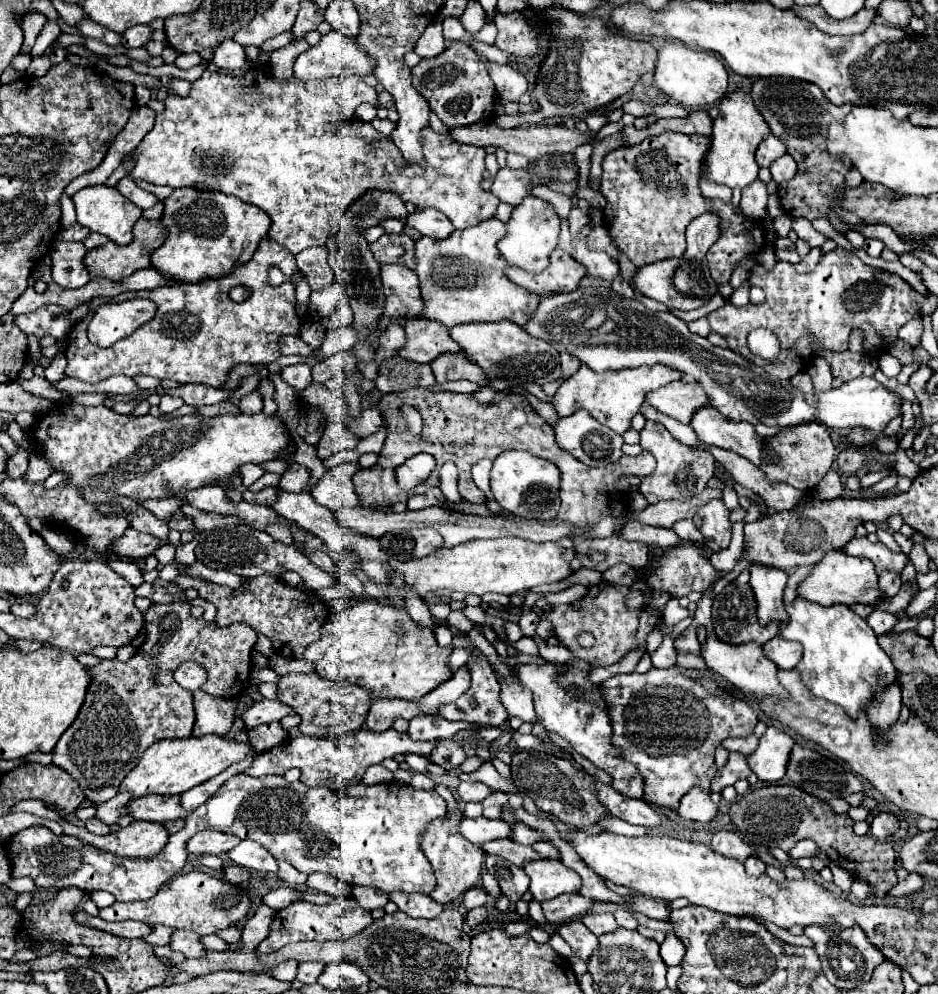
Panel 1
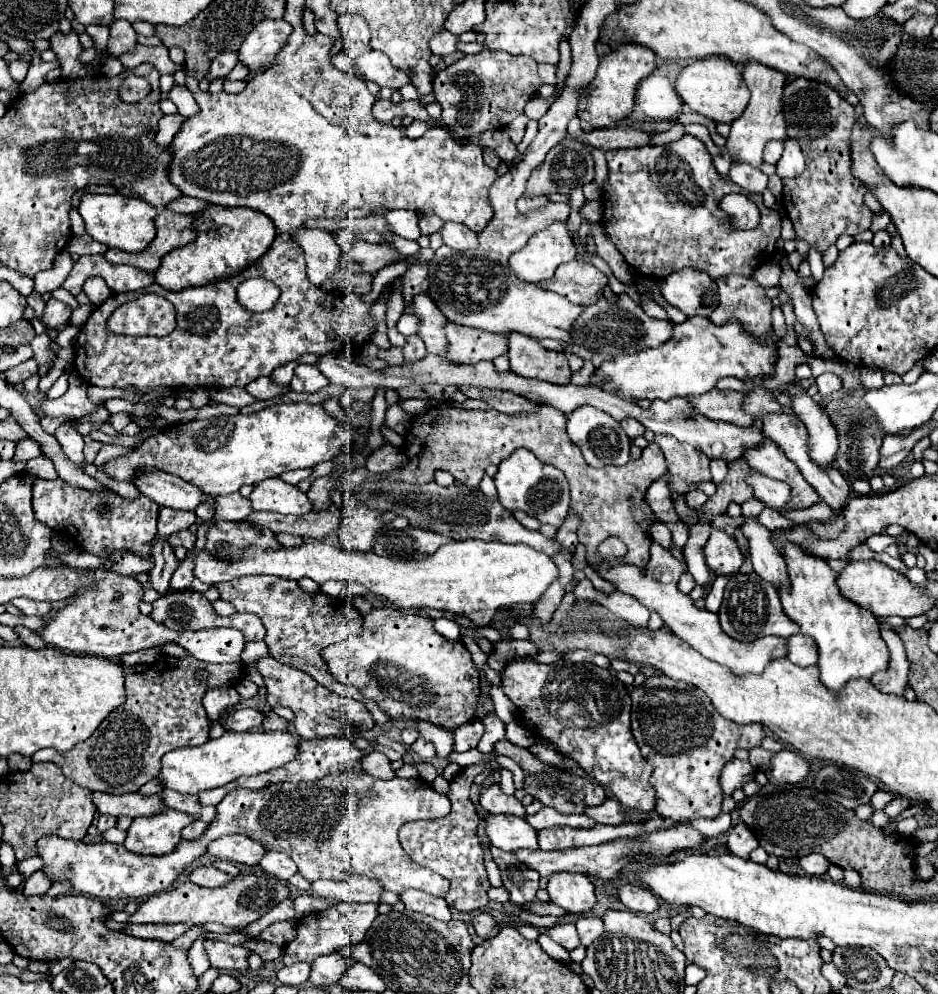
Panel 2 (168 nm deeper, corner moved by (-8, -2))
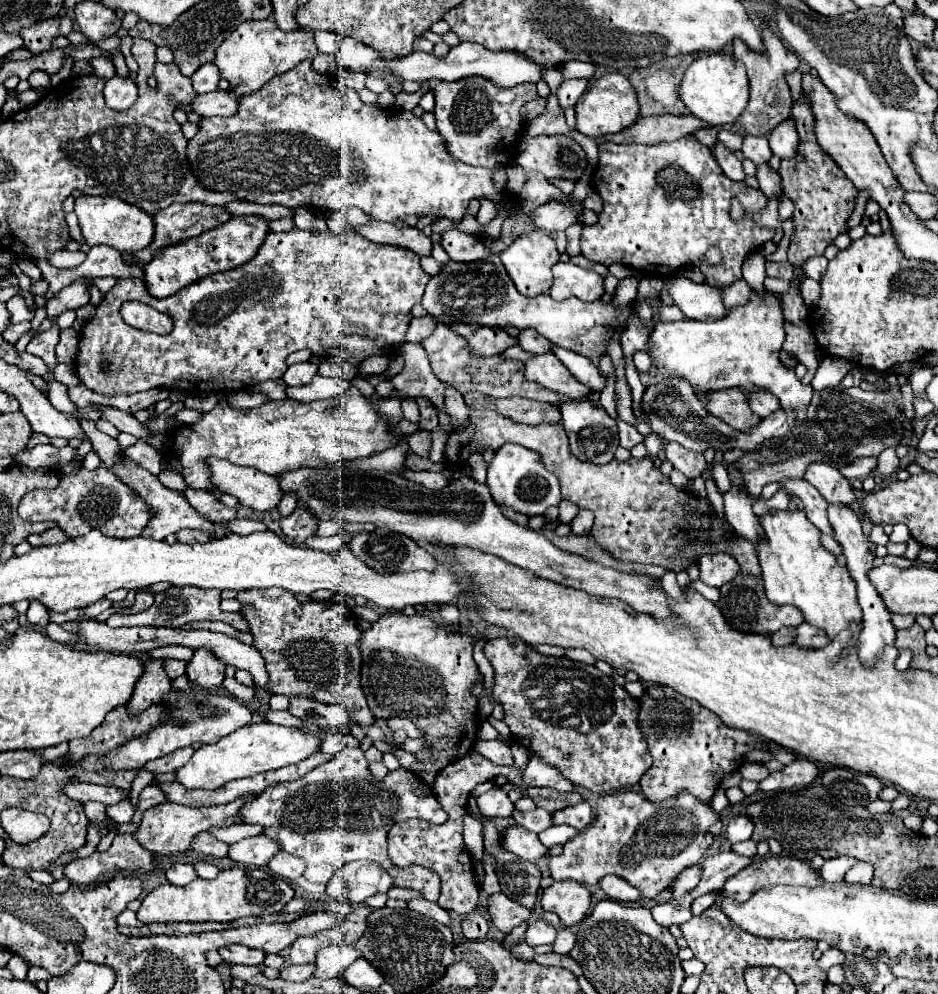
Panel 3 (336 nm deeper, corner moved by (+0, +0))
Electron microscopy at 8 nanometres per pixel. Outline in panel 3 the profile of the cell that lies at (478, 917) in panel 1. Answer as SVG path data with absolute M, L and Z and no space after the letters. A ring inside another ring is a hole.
M473 911L469 913L463 921L461 921L461 931L463 931L463 937L469 939L469 941L479 941L487 935L487 917L479 911ZM483 923L483 925L481 925Z

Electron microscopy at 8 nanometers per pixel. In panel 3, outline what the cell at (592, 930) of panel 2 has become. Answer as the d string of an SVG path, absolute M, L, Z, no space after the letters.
M561 929L553 941L553 951L559 955L567 955L575 945L575 933L571 929Z

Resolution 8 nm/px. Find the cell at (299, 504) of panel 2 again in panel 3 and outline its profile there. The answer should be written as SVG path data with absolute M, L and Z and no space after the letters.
M209 457L205 463L209 465L209 479L215 489L233 495L243 507L269 511L275 509L281 501L277 477L251 467L235 467L233 463L217 457Z

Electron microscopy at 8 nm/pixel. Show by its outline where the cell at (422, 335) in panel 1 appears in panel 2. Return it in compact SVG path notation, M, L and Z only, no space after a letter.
M455 323L445 325L447 333L447 361L461 365L475 365L479 361L493 361L507 353L507 337L483 329L463 327Z

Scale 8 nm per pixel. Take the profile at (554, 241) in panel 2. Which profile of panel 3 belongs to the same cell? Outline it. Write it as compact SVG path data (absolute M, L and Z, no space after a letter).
M537 229L529 235L523 235L519 239L515 239L505 251L499 253L511 281L515 283L517 291L525 297L537 297L545 291L549 291L549 287L553 285L553 275L551 275L551 267L559 261L559 251L555 247L555 241L551 241L551 237Z

